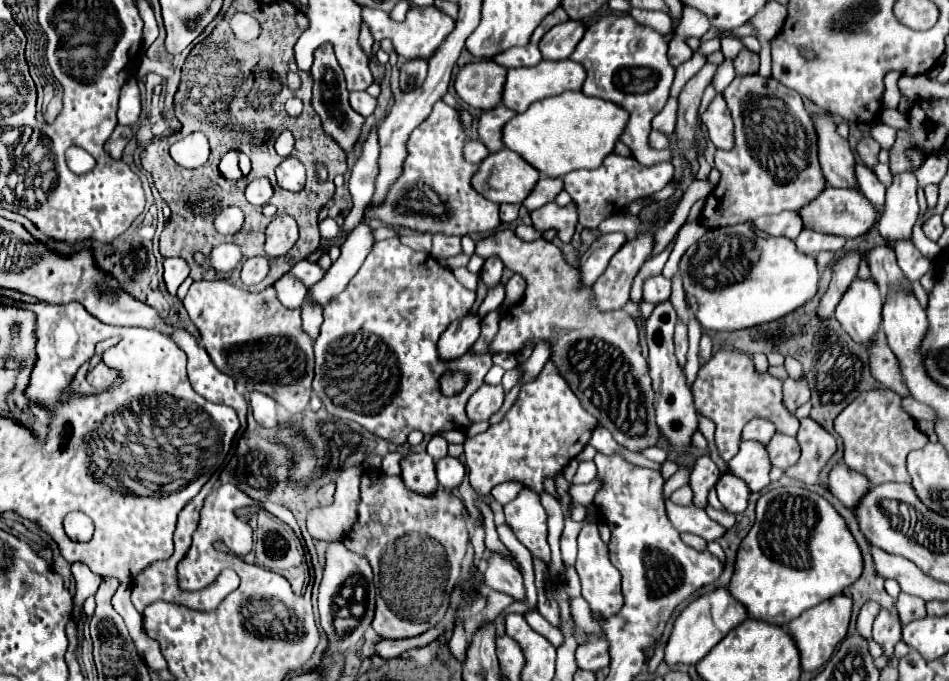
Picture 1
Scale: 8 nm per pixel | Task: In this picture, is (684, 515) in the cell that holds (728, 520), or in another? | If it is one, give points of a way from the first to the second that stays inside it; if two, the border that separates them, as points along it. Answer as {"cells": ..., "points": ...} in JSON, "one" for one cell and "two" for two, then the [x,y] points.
{"cells":"two","points":[[705,509],[706,514],[712,520],[715,520],[727,529]]}

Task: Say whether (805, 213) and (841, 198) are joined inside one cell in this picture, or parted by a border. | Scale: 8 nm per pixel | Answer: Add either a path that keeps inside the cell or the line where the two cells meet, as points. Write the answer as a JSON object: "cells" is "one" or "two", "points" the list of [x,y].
{"cells":"one","points":[[824,196]]}

